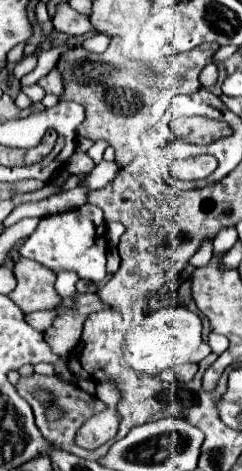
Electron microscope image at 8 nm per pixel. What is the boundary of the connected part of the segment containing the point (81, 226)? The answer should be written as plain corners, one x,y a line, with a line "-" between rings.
84,204
76,210
52,214
40,218
36,230
18,246
18,256
36,260
38,264
50,268
52,272
76,272
78,278
100,282
106,276
106,228
102,210
90,204

